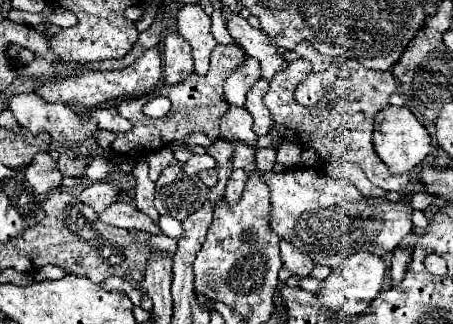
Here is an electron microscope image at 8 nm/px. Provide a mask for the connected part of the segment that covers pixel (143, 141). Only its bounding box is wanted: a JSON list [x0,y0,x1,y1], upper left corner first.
[111,46,245,156]

